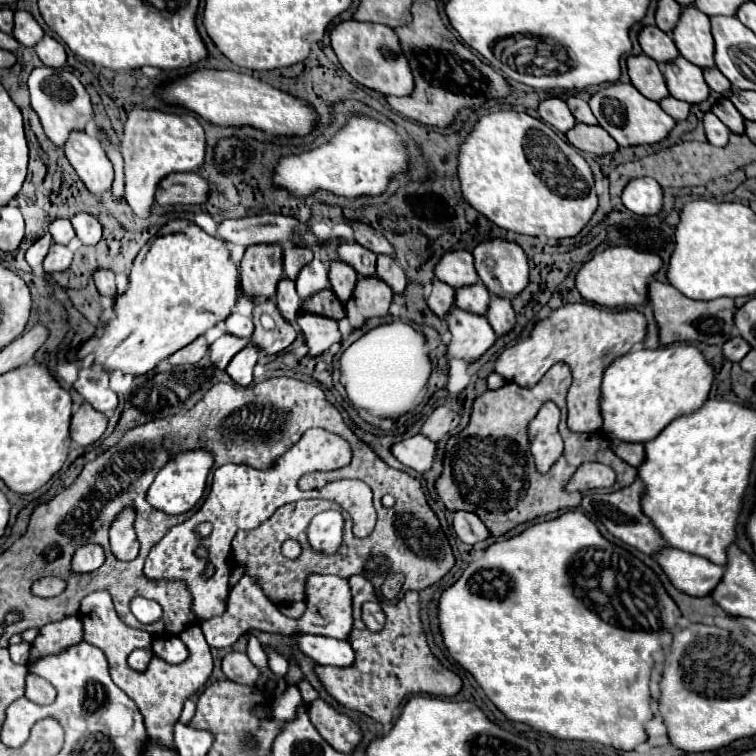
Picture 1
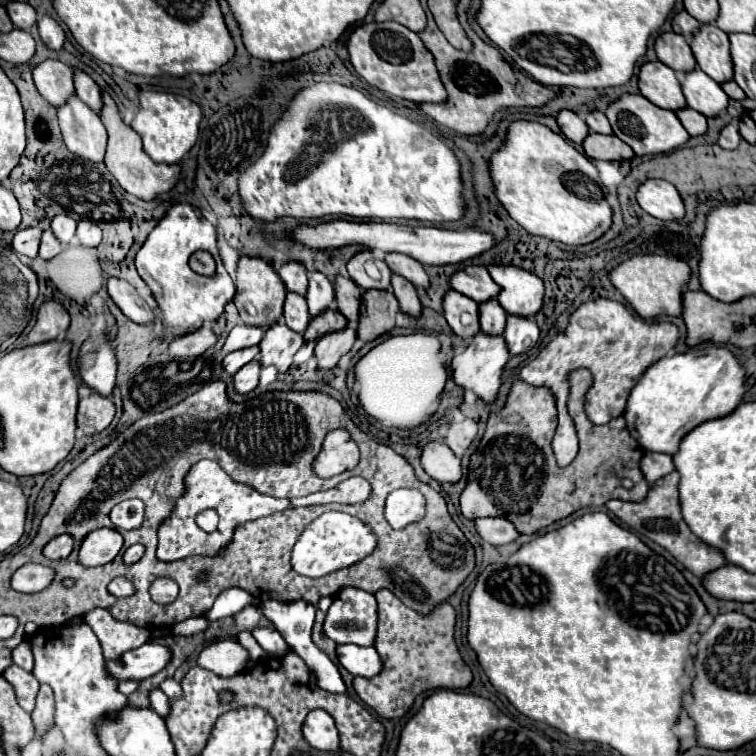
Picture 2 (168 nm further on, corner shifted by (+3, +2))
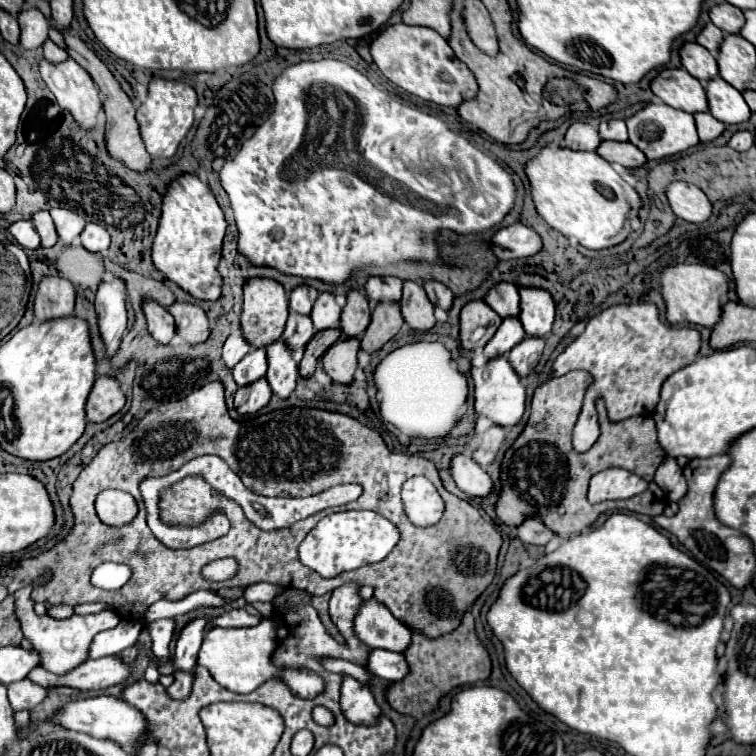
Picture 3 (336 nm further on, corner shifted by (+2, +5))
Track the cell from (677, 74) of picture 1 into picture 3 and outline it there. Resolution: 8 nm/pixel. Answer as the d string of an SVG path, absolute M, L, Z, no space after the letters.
M723 78L709 80L705 90L709 96L709 112L717 120L725 124L741 124L751 118L751 108L747 106L743 94Z

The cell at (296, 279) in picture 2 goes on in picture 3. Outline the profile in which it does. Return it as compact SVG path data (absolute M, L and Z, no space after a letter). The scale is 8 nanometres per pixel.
M299 286L291 292L291 298L289 298L289 308L291 312L297 312L297 314L311 314L311 308L313 308L313 302L317 298L317 290L311 288L311 286Z

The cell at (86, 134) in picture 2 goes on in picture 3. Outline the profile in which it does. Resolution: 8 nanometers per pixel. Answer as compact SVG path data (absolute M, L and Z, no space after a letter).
M41 58L39 62L39 68L41 68L41 78L43 82L47 84L47 88L55 94L59 106L67 108L75 122L79 122L79 126L83 128L93 128L97 124L97 114L103 106L101 102L101 92L99 92L99 86L95 84L95 80L89 76L89 72L85 72L85 68L81 68L73 58L67 58L63 62L49 62L45 58Z

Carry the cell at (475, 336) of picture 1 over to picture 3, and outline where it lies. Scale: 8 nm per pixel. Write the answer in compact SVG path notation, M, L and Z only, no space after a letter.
M507 358L491 360L485 368L471 368L471 380L475 384L475 410L481 416L487 416L495 426L511 428L521 422L525 412L525 386L521 384L521 378L513 372Z

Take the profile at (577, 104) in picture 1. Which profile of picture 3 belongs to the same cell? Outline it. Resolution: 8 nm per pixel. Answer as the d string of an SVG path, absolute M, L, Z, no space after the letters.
M609 120L609 122L603 122L603 124L599 126L599 134L601 134L601 140L629 142L627 126L625 126L623 120Z

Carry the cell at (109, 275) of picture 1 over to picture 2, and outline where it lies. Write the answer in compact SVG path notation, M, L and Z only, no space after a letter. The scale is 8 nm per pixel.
M110 277L106 281L106 289L108 289L108 295L112 297L112 301L120 307L120 311L128 319L132 319L134 323L154 321L154 311L148 307L148 303L144 299L140 299L136 289L128 281Z

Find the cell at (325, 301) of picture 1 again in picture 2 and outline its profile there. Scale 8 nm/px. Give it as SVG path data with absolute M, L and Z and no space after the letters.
M324 311L316 317L312 317L306 333L304 333L304 339L318 339L320 335L326 335L328 331L340 331L348 325L346 317L340 313L340 311Z

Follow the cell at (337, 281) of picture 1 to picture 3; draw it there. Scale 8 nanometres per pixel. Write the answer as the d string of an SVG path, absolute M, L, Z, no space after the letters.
M351 290L341 314L341 332L347 338L357 338L365 332L365 328L369 326L369 320L371 320L371 312L369 312L367 296L357 290Z

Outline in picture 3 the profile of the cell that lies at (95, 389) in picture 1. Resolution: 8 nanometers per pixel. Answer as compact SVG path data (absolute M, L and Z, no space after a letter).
M107 274L105 280L99 284L97 296L95 296L95 310L99 320L99 330L103 336L103 342L107 346L107 354L113 356L119 348L119 342L123 338L123 332L127 328L127 284L121 276Z

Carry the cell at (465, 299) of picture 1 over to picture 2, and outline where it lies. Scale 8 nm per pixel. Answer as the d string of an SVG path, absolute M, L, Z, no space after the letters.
M488 299L484 303L478 303L480 327L484 333L500 335L504 331L504 315L506 315L506 311L500 307L500 303L496 299Z

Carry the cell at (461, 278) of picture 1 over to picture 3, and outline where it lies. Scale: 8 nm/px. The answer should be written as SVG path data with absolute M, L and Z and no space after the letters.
M497 284L485 298L485 302L501 316L501 318L509 318L509 316L519 316L521 308L519 308L519 292L517 286L513 284Z

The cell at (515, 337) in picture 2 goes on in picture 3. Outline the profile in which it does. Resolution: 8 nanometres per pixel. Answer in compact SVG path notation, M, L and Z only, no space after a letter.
M525 338L521 344L517 344L517 348L513 348L513 352L509 354L509 362L513 366L513 370L521 376L527 378L533 368L537 366L539 358L543 356L543 348L545 348L545 340L537 340L537 338Z

